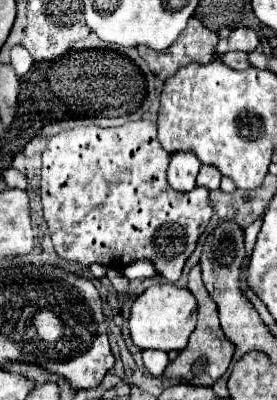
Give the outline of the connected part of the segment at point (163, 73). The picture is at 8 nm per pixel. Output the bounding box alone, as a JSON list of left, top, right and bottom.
[139,16,217,82]

